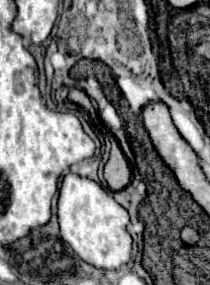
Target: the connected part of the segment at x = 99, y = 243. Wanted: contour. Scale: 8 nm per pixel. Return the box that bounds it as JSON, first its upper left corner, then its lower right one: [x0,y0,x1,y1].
[59,173,131,269]

